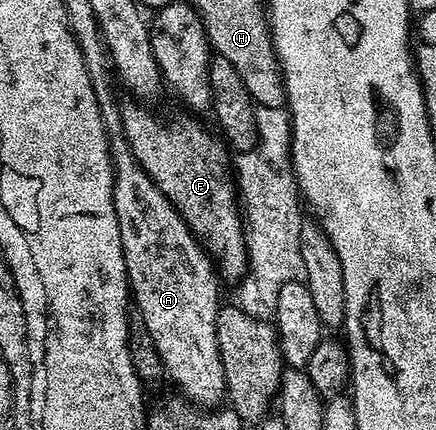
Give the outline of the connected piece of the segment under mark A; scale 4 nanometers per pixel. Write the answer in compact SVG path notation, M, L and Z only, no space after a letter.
M96 96L99 110L103 118L105 134L109 142L109 159L113 161L113 202L115 218L119 222L121 241L123 242L123 258L125 271L129 275L131 300L136 312L147 324L151 338L154 339L155 350L164 364L168 379L173 379L181 389L180 395L191 404L206 410L213 410L226 399L225 375L223 362L219 358L219 348L215 338L215 322L217 321L217 280L218 273L211 263L210 257L203 251L198 237L189 231L185 219L174 208L173 203L165 197L151 182L151 178L139 166L135 154L129 149L125 140L125 131L121 125L119 100L114 96Z

